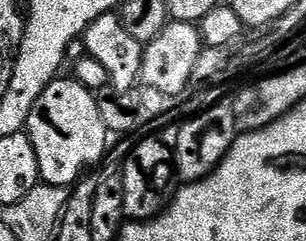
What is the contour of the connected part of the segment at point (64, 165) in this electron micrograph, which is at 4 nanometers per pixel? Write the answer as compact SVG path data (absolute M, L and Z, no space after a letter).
M57 77L38 97L28 114L26 134L38 157L41 180L50 186L71 188L108 151L110 133L98 113L96 96L75 78Z

